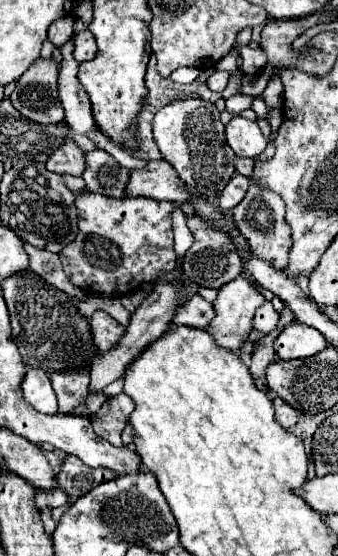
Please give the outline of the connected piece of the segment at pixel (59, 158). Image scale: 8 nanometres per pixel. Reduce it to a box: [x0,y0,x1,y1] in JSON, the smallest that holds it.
[46,120,86,176]

